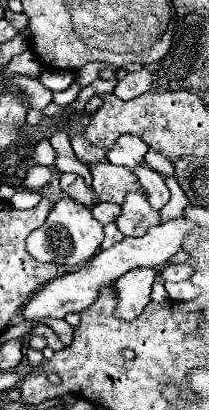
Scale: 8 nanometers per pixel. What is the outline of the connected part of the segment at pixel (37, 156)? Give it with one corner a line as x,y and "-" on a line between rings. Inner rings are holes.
42,139
42,141
34,147
32,155
30,155
26,161
22,161
22,165
20,165
20,169
18,169
18,177
26,177
26,171
28,171
30,165
54,165
54,159
56,159
56,151
54,151
52,145
48,143
48,139

